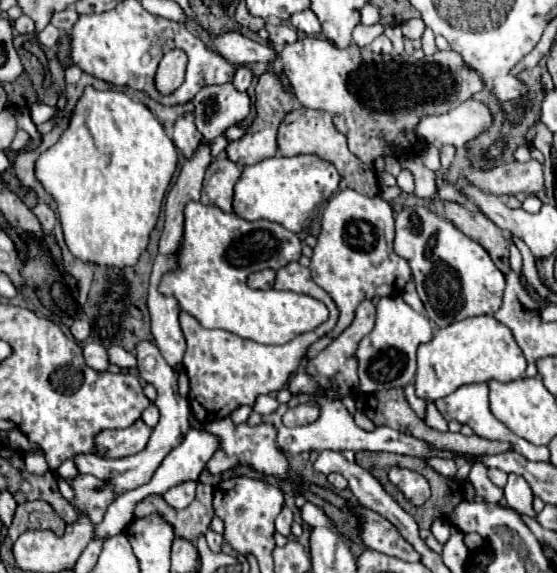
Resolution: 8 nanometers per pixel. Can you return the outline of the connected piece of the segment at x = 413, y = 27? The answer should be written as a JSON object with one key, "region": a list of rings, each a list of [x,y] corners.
{"region":[[[414,18],[414,20],[408,20],[408,22],[404,22],[402,24],[402,34],[404,34],[404,38],[410,38],[410,40],[418,40],[420,36],[422,36],[422,32],[424,32],[424,22],[420,20],[420,18]]]}

